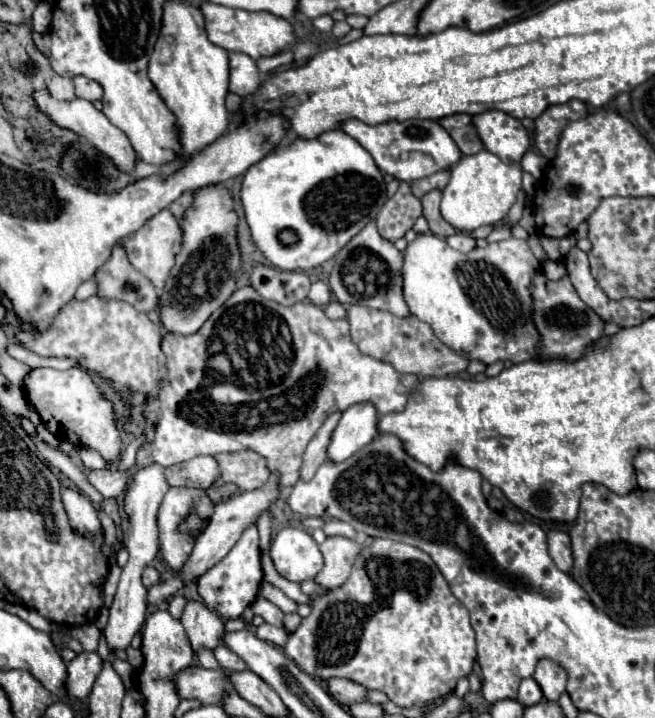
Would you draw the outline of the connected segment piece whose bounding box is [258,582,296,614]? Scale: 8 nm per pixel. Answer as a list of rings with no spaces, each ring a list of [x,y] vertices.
[[[268,582],[261,584],[258,596],[266,598],[266,600],[272,602],[272,604],[276,604],[276,606],[278,606],[282,612],[286,612],[286,614],[296,612],[296,602],[294,602],[294,600],[290,600],[290,598],[288,598],[280,588],[276,588],[276,586],[268,584]]]

